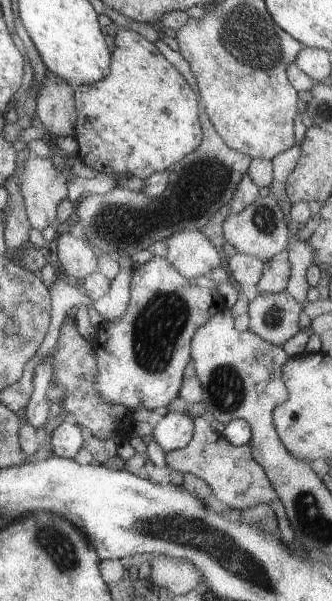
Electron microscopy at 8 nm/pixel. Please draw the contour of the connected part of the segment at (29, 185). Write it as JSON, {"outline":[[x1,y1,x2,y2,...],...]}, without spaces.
{"outline":[[32,152,24,160,19,182,31,227,42,231,48,225,55,225,58,203,66,198,68,193,69,180,66,175,56,169,50,158,40,158]]}

